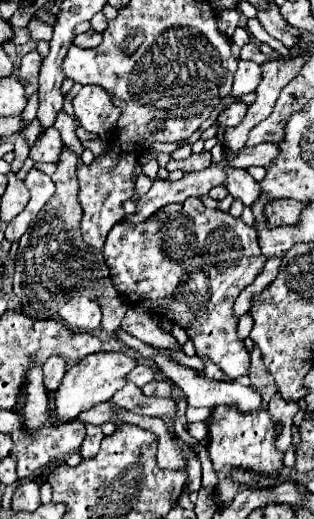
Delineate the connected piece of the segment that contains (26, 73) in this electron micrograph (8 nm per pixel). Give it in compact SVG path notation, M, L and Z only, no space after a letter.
M29 52L21 58L21 68L19 68L19 80L25 86L25 94L31 96L37 90L37 78L39 78L39 68L41 68L43 58L39 52Z

